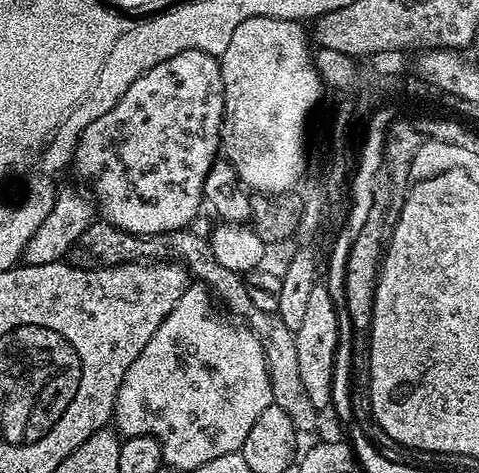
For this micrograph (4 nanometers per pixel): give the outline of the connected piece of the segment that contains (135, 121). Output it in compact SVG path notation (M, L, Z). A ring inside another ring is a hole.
M185 50L182 52L182 58L164 60L160 64L148 68L148 72L144 72L136 80L132 80L128 92L124 92L124 96L120 96L117 104L108 112L104 112L98 118L94 118L92 124L86 126L89 130L102 130L102 134L79 134L78 143L73 154L72 166L78 169L80 177L87 178L91 182L86 181L92 187L92 194L96 199L97 209L100 211L101 217L116 228L122 229L124 232L140 235L184 230L191 225L189 222L197 216L198 209L204 206L205 178L208 176L215 159L220 154L222 118L225 115L224 82L222 77L218 75L218 66L214 66L214 62L210 62L210 58L206 58L206 52L203 50ZM130 130L154 130L154 170L150 170L150 162L146 162L146 158L142 158L142 138L138 138L138 158L130 158L130 154L134 154L134 134L130 134Z

